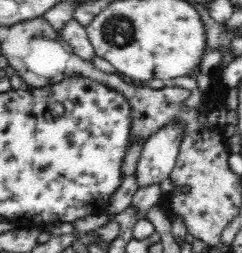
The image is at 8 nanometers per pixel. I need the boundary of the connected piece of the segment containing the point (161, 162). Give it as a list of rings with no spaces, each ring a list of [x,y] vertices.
[[[175,123],[161,127],[155,134],[146,138],[134,173],[137,190],[159,185],[170,178],[179,156],[179,146],[183,129]]]

